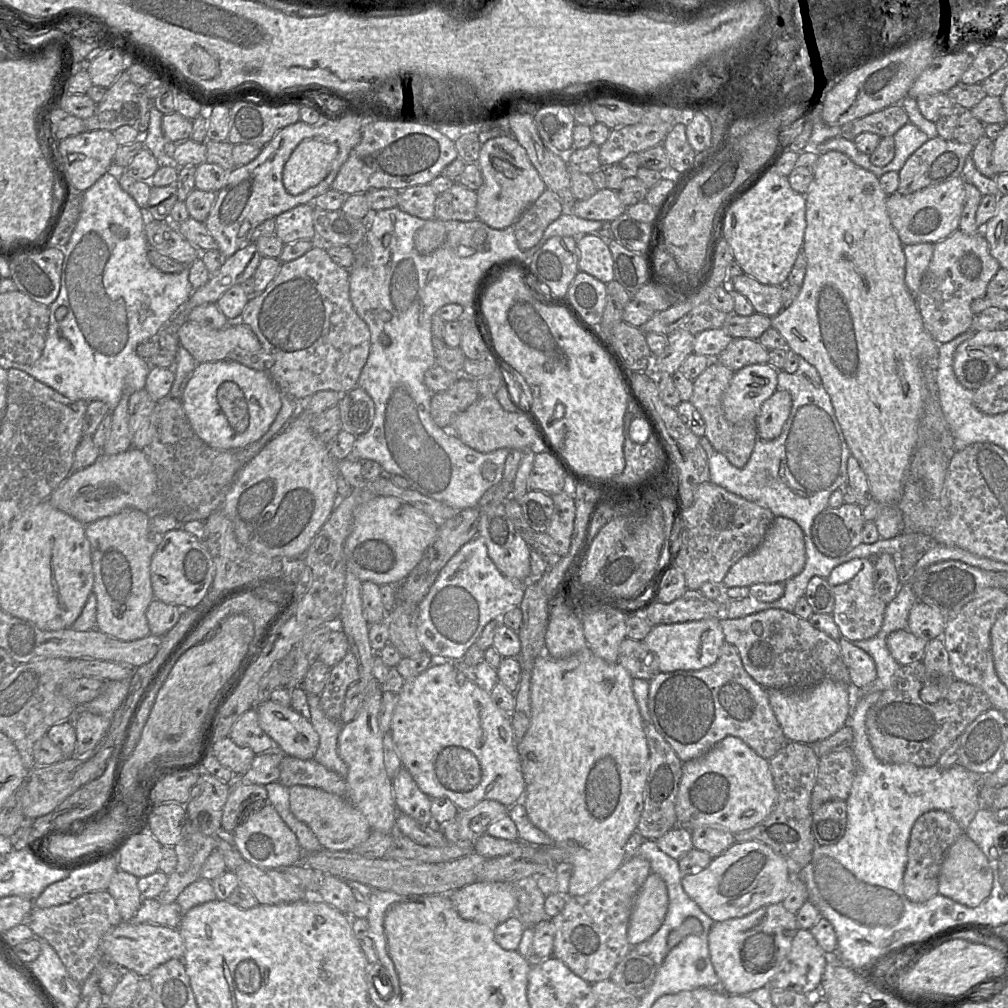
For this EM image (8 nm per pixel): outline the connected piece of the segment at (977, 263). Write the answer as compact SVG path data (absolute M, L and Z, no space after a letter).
M957 230L934 244L916 303L925 329L937 343L948 342L970 329L974 316L971 304L986 295L987 286L999 269L1000 264L991 255L989 243L981 232L968 235Z

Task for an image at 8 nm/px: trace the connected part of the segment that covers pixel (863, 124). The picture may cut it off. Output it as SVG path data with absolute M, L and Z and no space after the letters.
M894 104L847 122L841 126L841 136L848 140L854 140L863 132L872 132L880 137L893 136L908 122L909 117L904 108L900 104Z

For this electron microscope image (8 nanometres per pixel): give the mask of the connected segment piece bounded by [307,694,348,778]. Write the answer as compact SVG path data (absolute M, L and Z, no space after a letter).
M307 694L307 701L310 709L309 721L319 735L319 746L313 759L345 778L348 766L338 753L338 735L343 723L331 720L324 714L319 695Z

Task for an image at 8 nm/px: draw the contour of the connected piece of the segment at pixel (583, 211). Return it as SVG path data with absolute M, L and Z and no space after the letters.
M605 188L598 190L588 199L575 201L567 211L583 219L611 223L626 213L627 206L622 202L619 191Z

